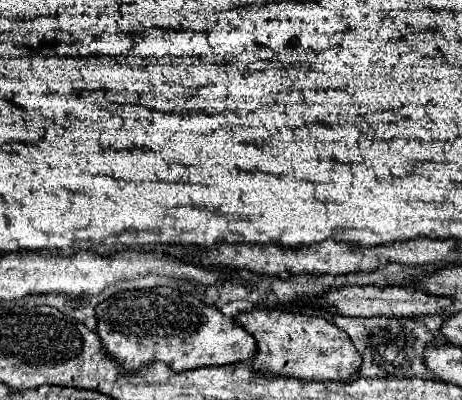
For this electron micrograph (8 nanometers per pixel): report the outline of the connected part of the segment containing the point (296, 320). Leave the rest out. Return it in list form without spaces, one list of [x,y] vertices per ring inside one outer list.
[[[251,308],[235,320],[257,340],[253,368],[263,376],[297,376],[301,380],[347,382],[361,366],[351,338],[321,314],[293,314],[279,308]]]

